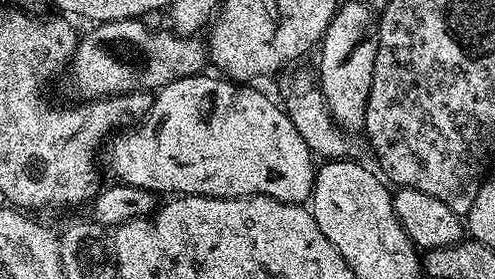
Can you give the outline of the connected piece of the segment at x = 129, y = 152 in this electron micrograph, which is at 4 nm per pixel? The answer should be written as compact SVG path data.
M217 75L180 78L157 89L149 112L137 126L122 130L109 141L113 179L159 194L179 196L271 196L280 202L302 204L314 190L316 157L292 126L288 114L254 86Z

